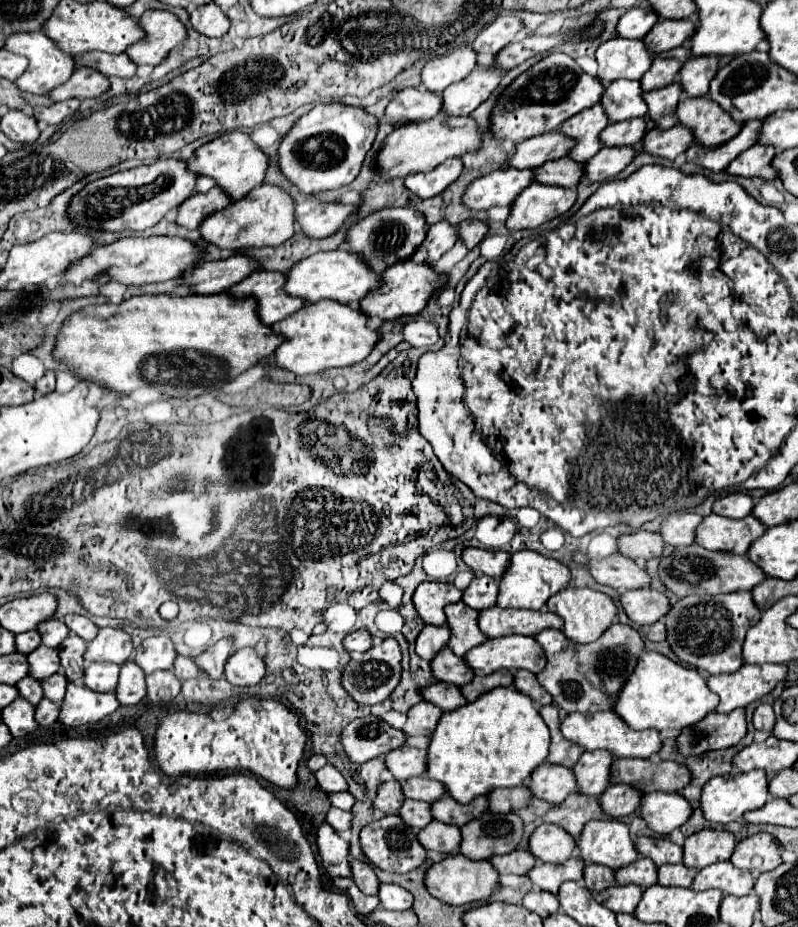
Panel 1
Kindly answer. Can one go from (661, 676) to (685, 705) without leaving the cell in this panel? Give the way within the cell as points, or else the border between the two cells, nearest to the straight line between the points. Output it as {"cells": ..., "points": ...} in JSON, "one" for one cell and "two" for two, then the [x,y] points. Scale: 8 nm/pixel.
{"cells":"one","points":[[663,701]]}

